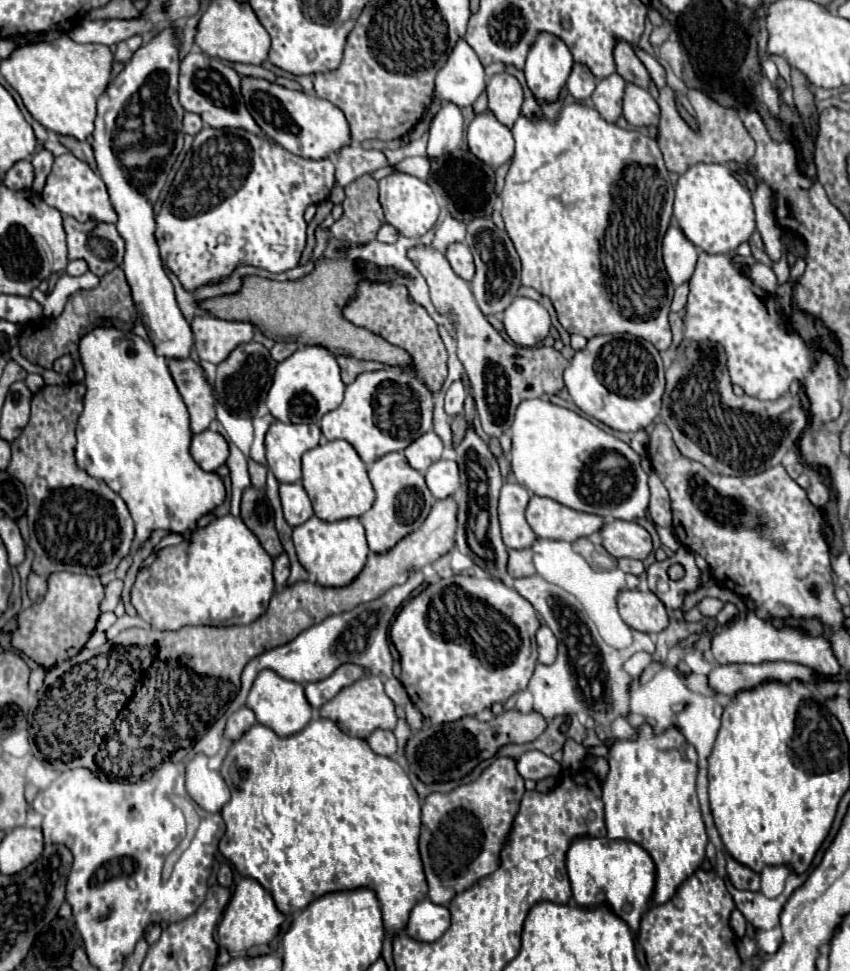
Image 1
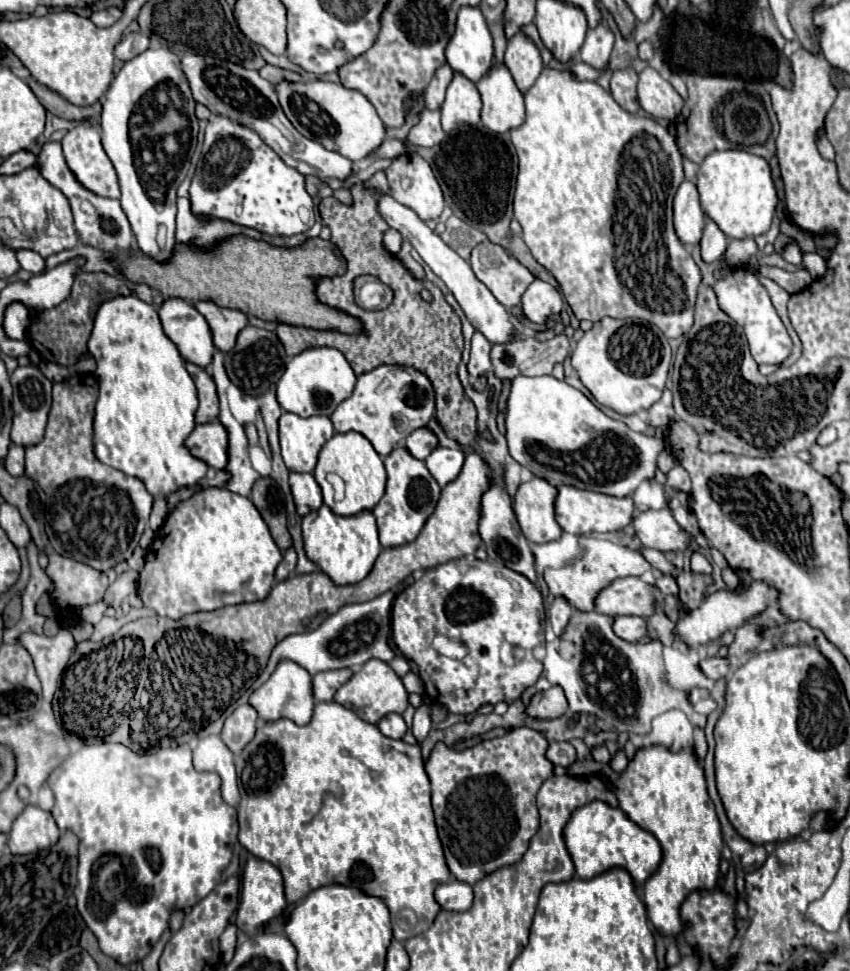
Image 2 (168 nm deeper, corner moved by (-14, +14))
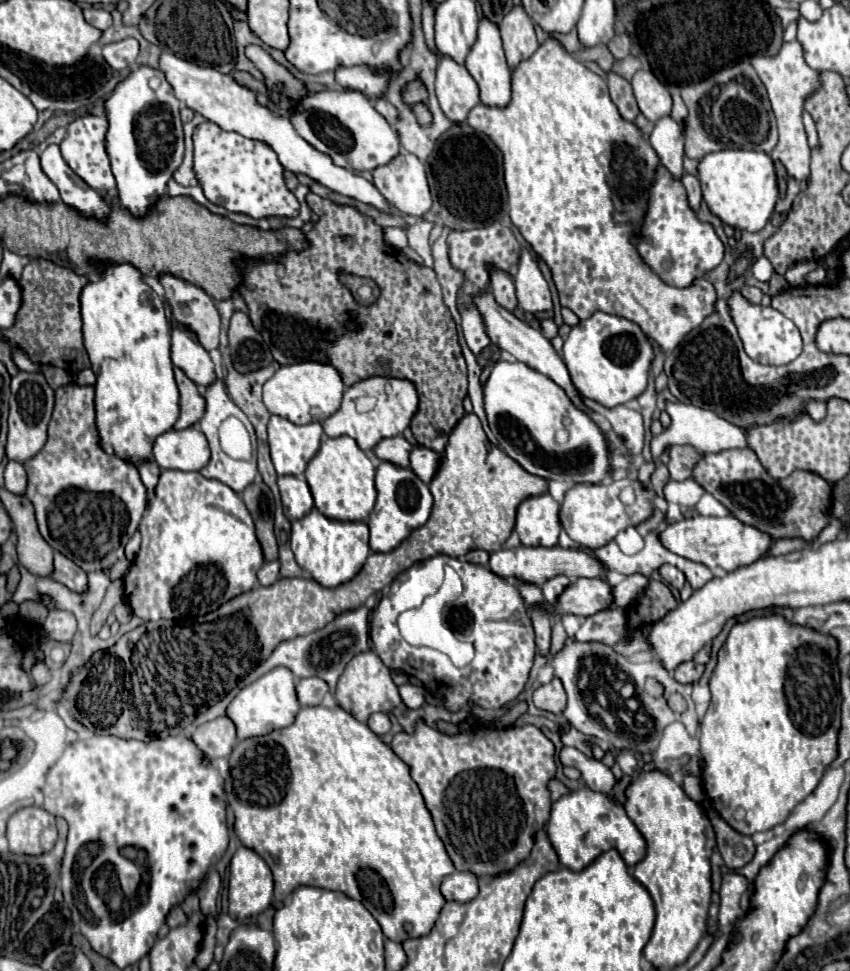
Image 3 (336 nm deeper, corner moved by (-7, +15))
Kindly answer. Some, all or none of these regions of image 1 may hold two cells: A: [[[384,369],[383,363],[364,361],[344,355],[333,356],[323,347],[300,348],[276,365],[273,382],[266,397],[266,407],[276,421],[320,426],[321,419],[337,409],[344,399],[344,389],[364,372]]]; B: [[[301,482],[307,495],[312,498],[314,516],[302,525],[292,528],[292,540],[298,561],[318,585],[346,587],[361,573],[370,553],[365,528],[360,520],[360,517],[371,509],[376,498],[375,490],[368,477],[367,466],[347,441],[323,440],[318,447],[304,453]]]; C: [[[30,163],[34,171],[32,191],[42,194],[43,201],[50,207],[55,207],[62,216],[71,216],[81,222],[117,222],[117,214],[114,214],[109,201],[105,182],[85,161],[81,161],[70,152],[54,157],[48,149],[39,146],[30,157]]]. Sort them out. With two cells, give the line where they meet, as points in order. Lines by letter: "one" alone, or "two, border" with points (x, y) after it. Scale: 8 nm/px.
A: two, border (336, 356), (335, 359), (340, 378), (345, 385)
B: two, border (314, 516), (316, 515), (326, 521), (338, 520), (349, 516), (359, 518)
C: two, border (54, 157), (41, 191), (42, 193)

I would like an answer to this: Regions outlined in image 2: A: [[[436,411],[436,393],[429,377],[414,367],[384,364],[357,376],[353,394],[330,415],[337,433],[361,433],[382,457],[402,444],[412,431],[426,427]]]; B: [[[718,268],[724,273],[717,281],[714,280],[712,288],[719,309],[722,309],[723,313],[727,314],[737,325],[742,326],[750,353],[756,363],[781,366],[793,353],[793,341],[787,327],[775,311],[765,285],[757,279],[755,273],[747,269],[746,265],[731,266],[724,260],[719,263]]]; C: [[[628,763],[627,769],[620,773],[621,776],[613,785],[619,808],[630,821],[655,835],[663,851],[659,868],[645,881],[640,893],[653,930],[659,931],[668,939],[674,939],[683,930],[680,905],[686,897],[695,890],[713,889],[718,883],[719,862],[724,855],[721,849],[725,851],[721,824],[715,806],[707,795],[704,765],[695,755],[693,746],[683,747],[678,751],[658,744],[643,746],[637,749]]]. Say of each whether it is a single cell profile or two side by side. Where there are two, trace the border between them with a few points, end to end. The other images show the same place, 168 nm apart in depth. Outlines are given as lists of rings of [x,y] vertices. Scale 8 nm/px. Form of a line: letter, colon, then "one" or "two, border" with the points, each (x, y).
A: one
B: one
C: one

